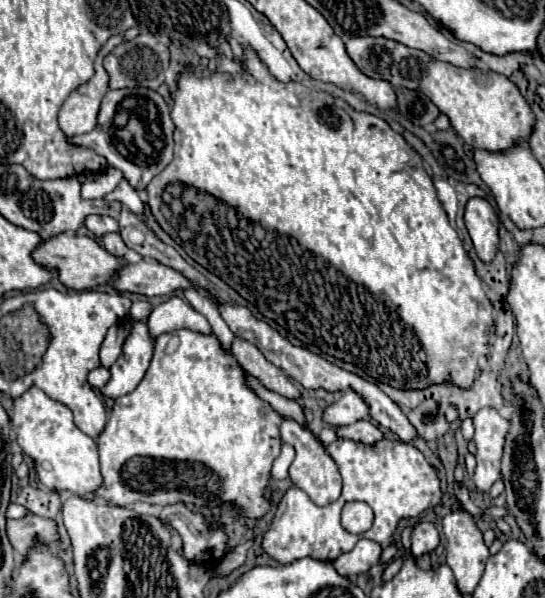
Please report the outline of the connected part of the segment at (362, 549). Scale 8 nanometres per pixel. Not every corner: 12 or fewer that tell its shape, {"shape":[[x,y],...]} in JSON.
{"shape":[[361,538],[333,562],[341,576],[359,576],[375,566],[381,546]]}

